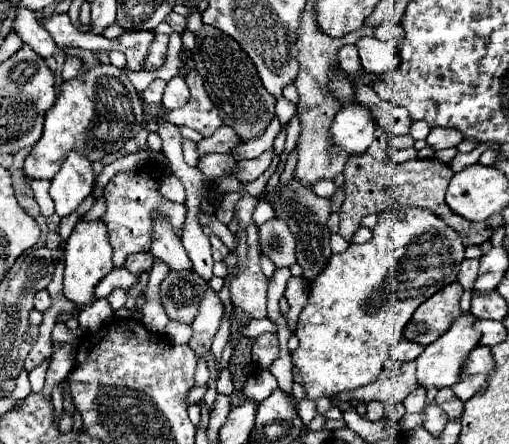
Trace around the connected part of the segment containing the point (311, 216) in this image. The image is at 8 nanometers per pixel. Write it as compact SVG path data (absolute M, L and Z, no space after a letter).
M296 177L290 179L288 185L284 187L276 187L272 191L264 189L258 197L260 201L266 201L272 205L274 213L284 219L292 231L292 235L296 237L296 257L298 257L298 265L304 269L304 277L308 281L312 281L326 265L328 265L328 259L330 259L330 231L326 227L326 221L328 221L328 215L330 215L330 199L324 199L324 197L318 197L312 189L304 187Z

